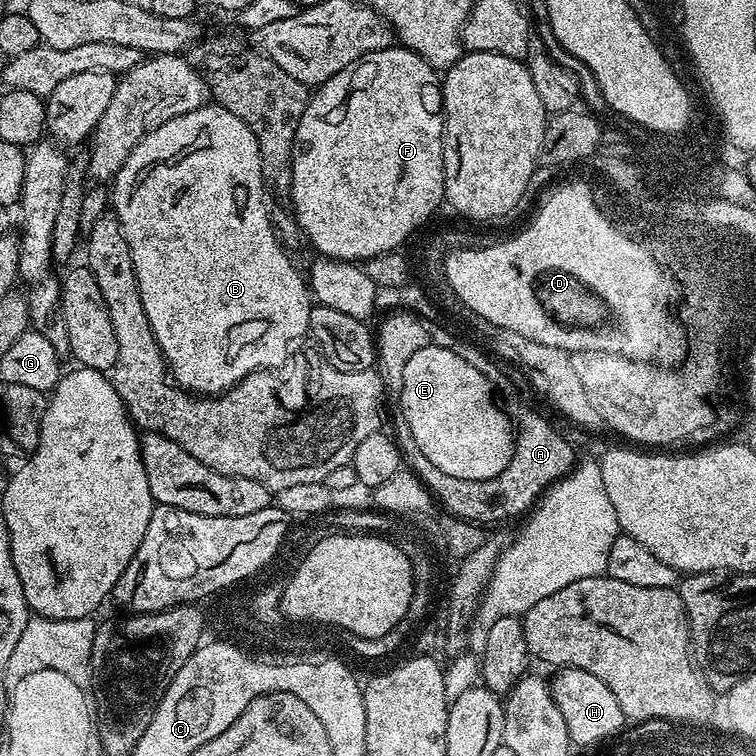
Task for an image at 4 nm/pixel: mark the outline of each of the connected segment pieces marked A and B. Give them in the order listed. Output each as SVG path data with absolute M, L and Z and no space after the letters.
M537 412L535 416L520 416L520 419L514 422L515 431L528 428L528 432L524 432L524 440L514 440L512 457L506 470L502 470L502 474L494 478L485 480L450 478L450 474L438 470L438 466L434 466L434 462L430 462L430 458L426 458L426 454L418 450L410 434L410 426L406 423L397 423L394 439L400 446L407 467L419 476L420 481L432 493L435 503L441 504L449 512L449 517L469 521L476 525L491 526L490 524L495 520L504 520L507 516L521 515L520 517L523 517L543 497L544 493L557 480L567 476L573 467L574 450L567 444L561 433L556 428L552 429L544 420L545 417Z
M215 102L205 103L203 108L195 108L178 118L170 118L170 122L162 122L162 126L144 135L111 181L110 204L130 250L138 294L142 298L142 310L150 322L150 330L168 365L171 379L186 392L204 398L215 398L233 388L239 380L245 380L252 372L279 369L289 359L293 351L292 343L309 335L308 323L314 300L310 295L308 281L292 265L292 260L288 257L291 255L281 246L276 231L272 229L270 208L269 205L264 205L264 195L266 189L262 178L260 151L250 126L246 126L242 118L234 118L230 110Z

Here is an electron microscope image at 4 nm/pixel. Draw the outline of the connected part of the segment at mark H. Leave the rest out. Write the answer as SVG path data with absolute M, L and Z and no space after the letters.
M561 668L556 674L550 680L552 697L558 710L562 710L562 722L566 722L568 739L573 745L596 744L599 740L608 739L611 741L625 727L623 724L626 724L626 717L622 706L618 706L614 690L610 690L602 678L594 678L594 674L586 674L586 670L577 668Z

